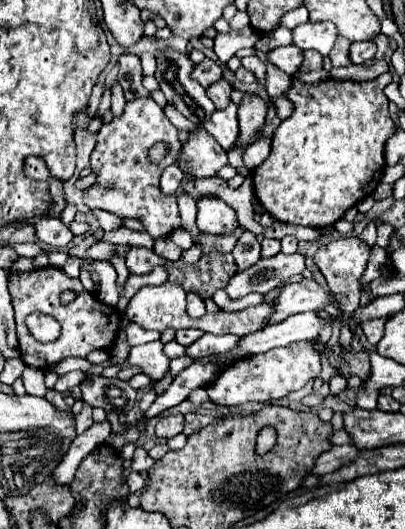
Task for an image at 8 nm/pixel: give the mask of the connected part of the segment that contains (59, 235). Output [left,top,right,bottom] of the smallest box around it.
[36,219,73,248]

